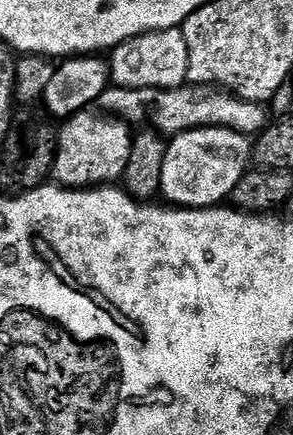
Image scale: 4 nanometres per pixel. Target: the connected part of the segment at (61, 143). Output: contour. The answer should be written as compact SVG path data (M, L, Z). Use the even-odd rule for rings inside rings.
M98 111L73 114L58 126L55 166L51 177L64 189L107 187L118 182L125 171L125 163L129 163L132 136L132 130L123 121L116 121L114 117L106 116Z

